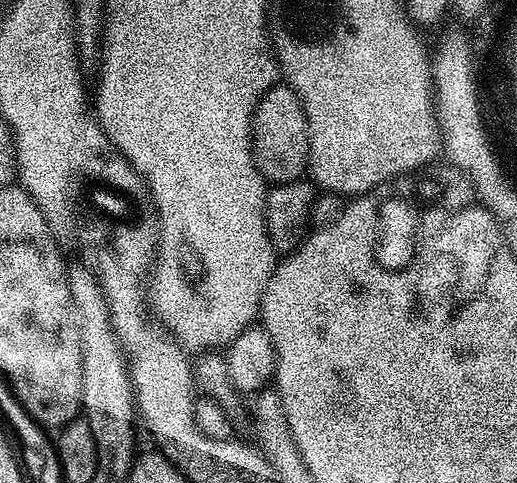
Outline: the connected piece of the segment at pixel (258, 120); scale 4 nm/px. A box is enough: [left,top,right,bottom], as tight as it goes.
[253,85,309,185]

